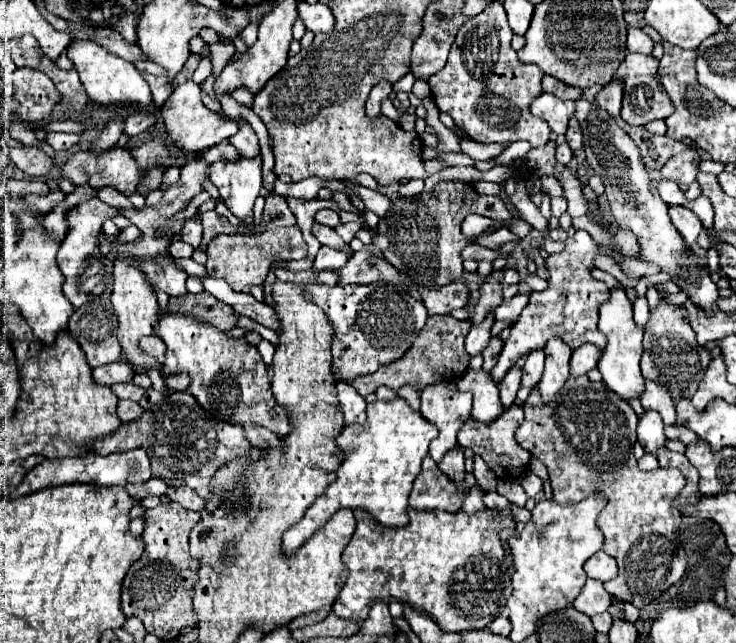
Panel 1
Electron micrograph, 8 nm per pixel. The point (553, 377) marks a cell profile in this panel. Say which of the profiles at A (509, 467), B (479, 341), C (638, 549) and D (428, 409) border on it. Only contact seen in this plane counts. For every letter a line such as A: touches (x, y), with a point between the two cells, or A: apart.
A: apart
B: apart
C: touches (555, 393)
D: apart

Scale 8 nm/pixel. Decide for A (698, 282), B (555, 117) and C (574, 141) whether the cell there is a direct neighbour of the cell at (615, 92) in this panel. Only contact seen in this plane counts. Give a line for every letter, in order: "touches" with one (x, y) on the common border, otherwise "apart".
A: touches (604, 109)
B: apart
C: apart

